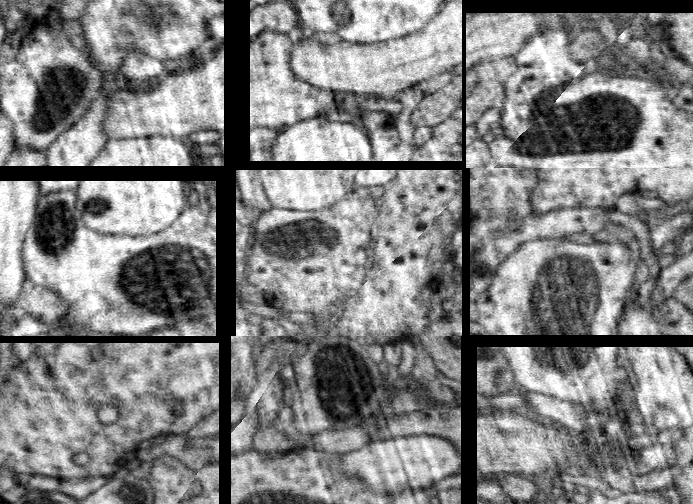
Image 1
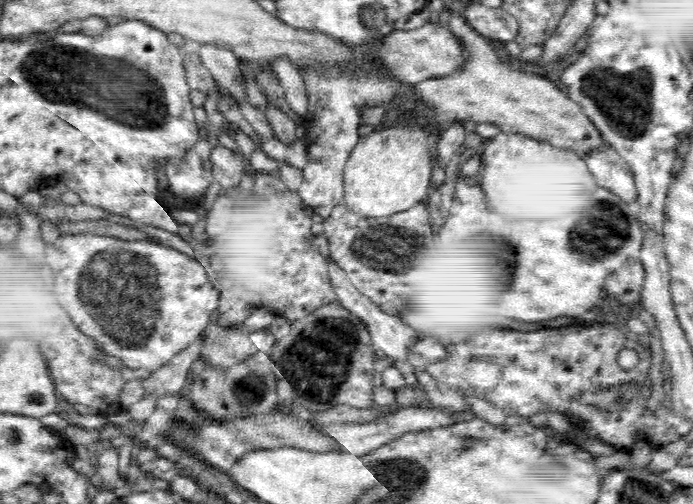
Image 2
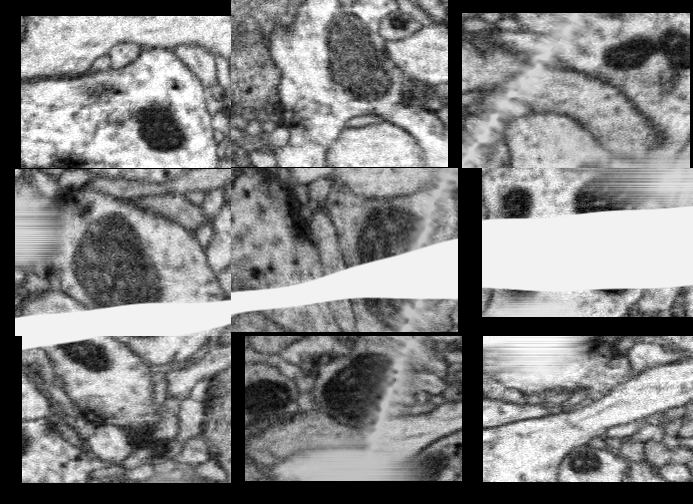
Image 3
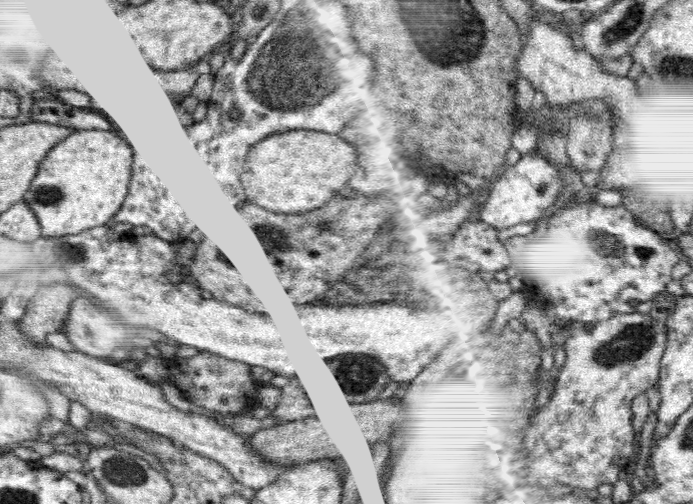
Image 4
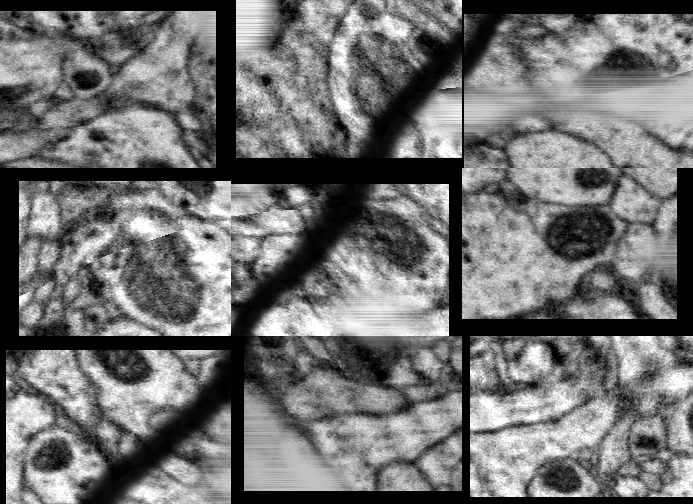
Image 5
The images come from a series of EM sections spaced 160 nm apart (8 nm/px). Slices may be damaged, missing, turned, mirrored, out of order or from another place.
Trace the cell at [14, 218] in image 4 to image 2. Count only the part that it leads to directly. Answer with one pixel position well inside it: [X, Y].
[611, 171]

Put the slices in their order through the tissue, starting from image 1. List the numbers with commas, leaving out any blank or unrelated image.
1, 2, 3, 5, 4

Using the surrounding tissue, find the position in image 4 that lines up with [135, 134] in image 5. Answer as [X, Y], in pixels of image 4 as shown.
[563, 128]

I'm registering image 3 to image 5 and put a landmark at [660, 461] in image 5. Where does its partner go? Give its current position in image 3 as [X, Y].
[689, 438]

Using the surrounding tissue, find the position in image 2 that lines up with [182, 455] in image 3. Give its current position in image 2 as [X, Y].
[168, 454]

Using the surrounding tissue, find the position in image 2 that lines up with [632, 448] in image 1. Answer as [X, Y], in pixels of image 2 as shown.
[71, 427]

